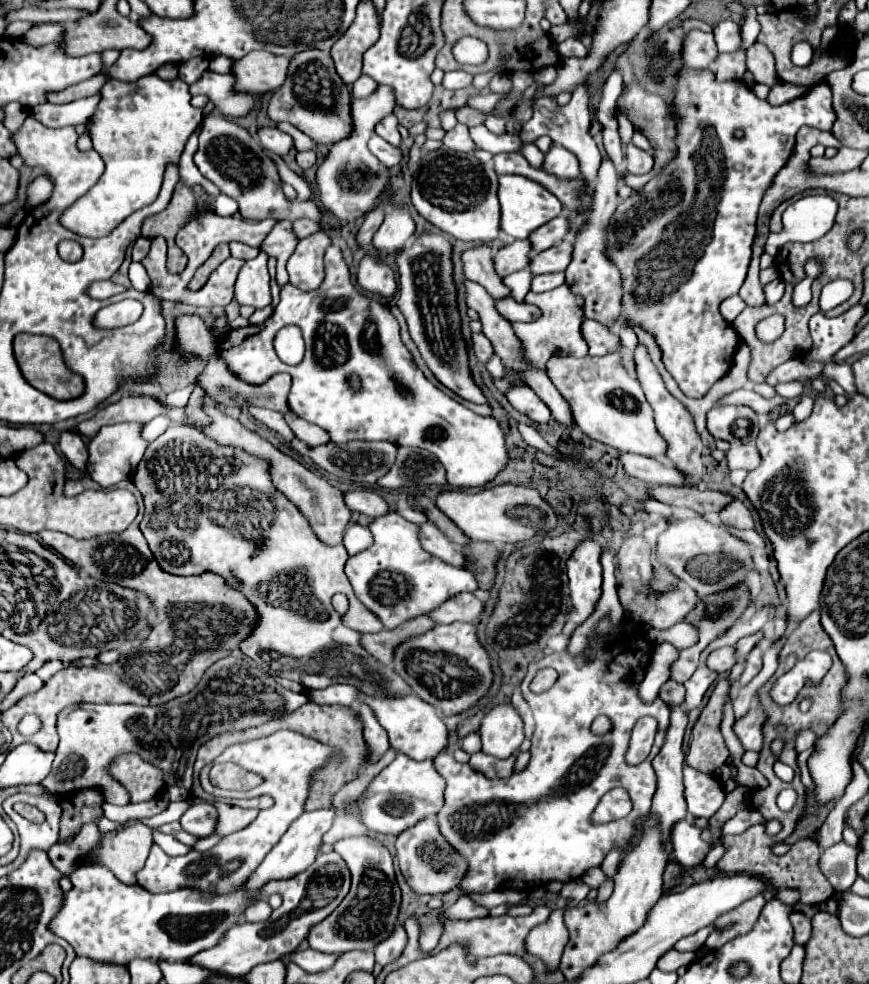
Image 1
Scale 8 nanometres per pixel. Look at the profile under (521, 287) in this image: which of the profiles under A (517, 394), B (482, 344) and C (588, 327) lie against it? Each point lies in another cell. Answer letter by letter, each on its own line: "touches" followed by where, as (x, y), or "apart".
A: apart
B: apart
C: apart

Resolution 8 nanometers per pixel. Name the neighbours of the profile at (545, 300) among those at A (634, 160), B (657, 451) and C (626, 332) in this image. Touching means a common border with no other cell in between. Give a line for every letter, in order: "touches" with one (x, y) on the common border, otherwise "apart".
A: apart
B: touches (564, 354)
C: apart

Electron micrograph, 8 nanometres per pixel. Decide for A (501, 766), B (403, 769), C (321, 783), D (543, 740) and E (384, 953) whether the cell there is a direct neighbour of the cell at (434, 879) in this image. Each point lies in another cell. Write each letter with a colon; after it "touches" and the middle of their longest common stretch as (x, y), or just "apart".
A: apart
B: touches (416, 824)
C: apart
D: touches (453, 848)
E: apart

